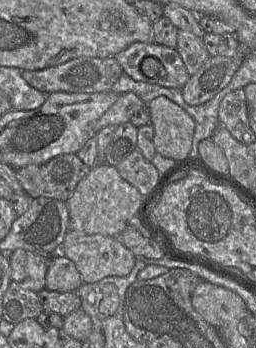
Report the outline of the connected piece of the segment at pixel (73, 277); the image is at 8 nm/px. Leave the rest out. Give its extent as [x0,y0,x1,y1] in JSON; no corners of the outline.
[46,252,83,292]

